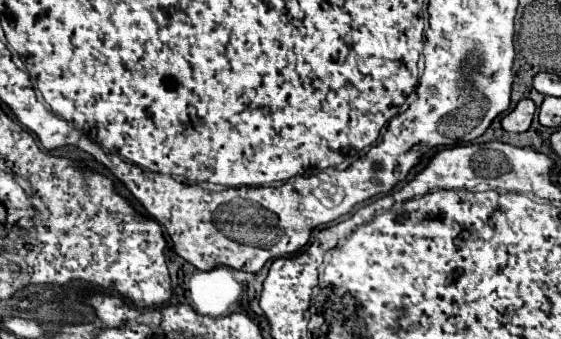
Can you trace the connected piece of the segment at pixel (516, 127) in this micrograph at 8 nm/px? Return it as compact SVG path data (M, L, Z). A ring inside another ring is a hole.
M522 99L514 111L510 111L504 119L502 119L502 127L508 133L524 133L528 131L532 117L534 117L534 101L532 99Z

